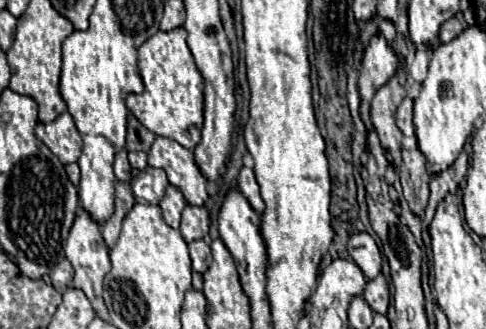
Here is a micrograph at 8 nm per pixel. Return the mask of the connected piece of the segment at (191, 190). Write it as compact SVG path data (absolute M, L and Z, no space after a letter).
M157 137L153 147L149 149L147 163L151 167L159 167L167 173L167 179L173 187L177 187L189 205L203 207L209 199L207 195L207 179L199 171L193 151L185 149L173 139Z

